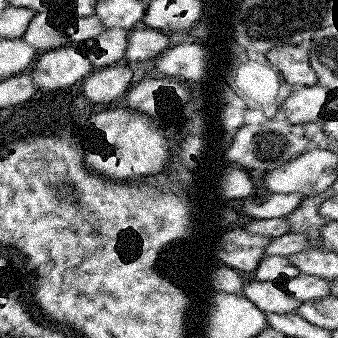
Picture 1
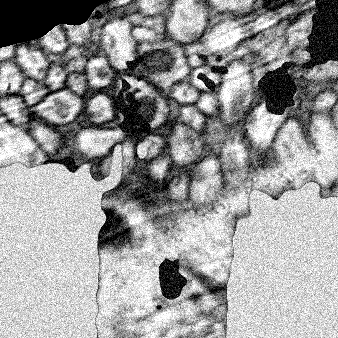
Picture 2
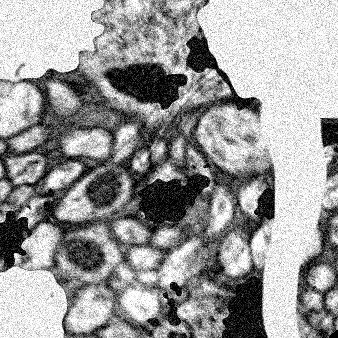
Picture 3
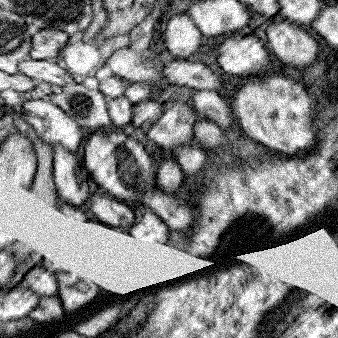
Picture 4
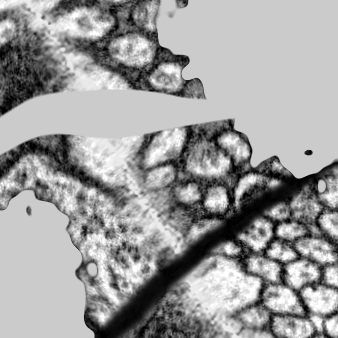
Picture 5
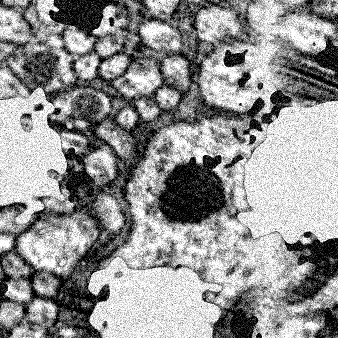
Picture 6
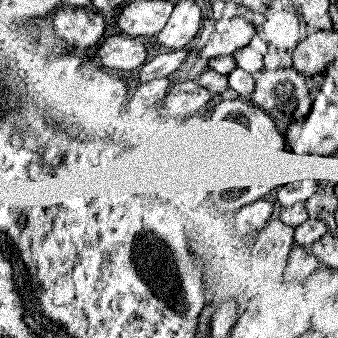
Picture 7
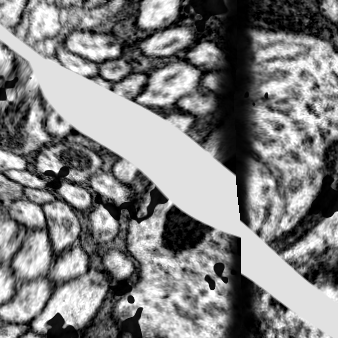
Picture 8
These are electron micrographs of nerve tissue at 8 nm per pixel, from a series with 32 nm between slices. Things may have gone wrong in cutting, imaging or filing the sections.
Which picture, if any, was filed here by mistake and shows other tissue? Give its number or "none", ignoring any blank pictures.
none

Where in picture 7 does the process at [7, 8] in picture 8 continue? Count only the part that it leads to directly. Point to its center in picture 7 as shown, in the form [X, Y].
[314, 4]

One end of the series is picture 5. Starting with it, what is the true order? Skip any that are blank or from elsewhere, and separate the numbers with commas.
5, 2, 7, 3, 4, 1, 6, 8

